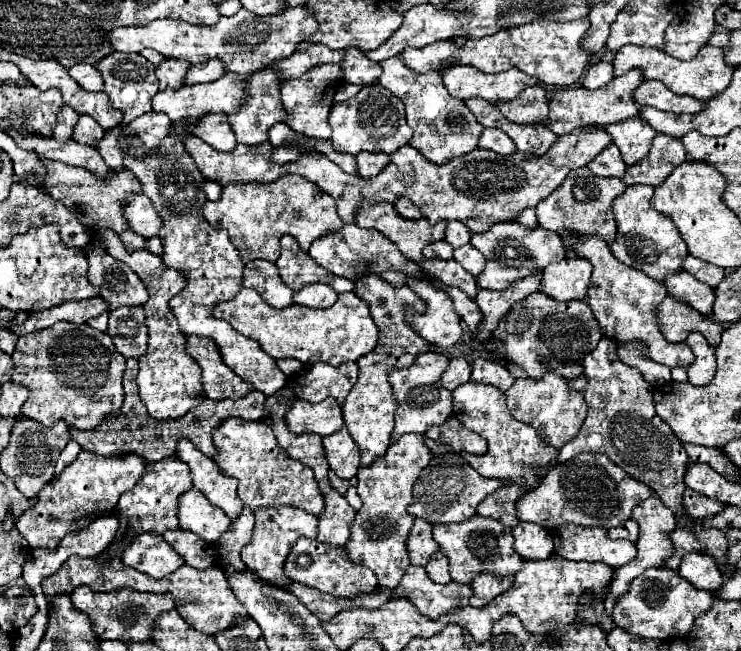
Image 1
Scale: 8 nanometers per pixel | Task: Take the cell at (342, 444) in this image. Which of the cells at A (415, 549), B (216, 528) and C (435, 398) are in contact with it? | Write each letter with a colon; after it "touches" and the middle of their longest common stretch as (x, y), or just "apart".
A: apart
B: apart
C: apart

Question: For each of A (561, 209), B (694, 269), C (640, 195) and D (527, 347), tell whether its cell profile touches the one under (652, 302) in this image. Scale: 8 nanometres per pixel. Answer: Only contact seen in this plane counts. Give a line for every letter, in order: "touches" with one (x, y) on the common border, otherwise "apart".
A: touches (592, 237)
B: apart
C: touches (633, 266)
D: touches (595, 317)

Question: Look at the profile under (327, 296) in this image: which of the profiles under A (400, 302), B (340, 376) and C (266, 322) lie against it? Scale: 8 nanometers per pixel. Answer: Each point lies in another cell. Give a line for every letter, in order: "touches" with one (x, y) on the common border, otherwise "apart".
A: apart
B: apart
C: touches (317, 308)

